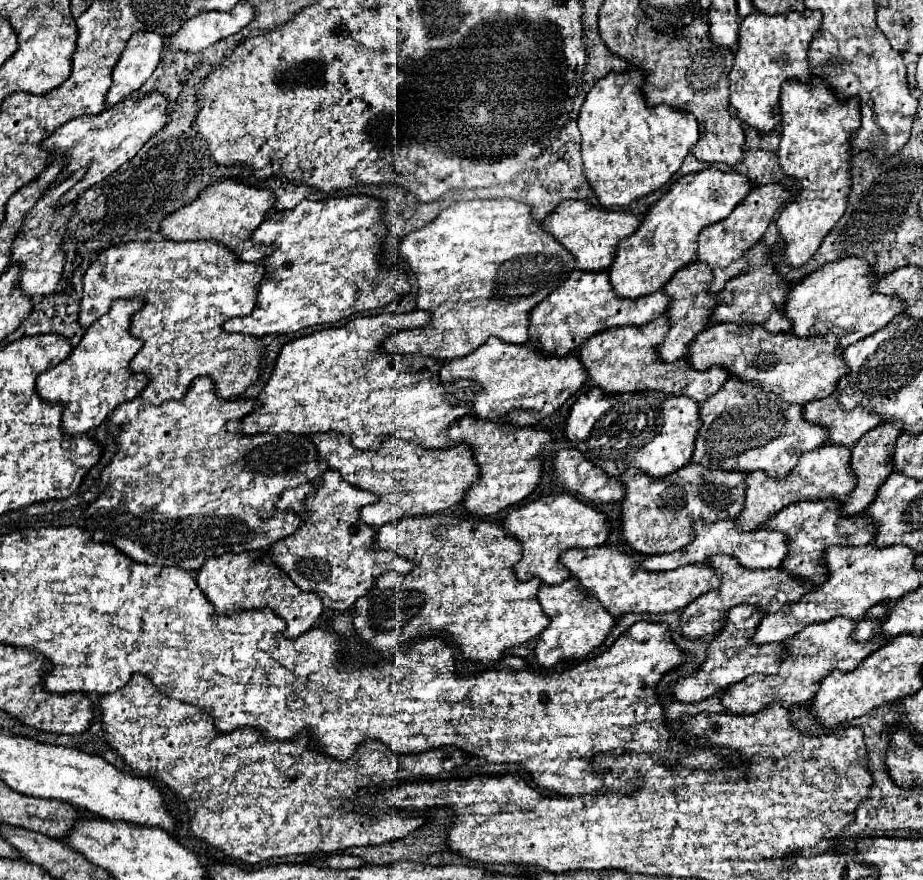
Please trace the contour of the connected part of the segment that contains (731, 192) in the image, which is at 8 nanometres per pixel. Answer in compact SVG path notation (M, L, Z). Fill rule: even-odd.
M713 166L679 178L671 190L645 214L641 226L629 238L623 238L615 262L609 268L615 294L639 298L661 290L669 278L697 258L697 236L703 228L727 218L751 192L751 180L735 172L721 172Z

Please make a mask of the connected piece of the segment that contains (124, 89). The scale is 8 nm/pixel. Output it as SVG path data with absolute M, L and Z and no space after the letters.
M153 32L133 34L119 62L113 68L113 86L107 92L107 106L115 106L139 90L155 72L163 52L163 38Z

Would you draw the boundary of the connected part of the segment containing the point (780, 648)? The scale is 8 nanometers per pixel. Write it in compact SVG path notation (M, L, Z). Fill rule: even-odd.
M739 604L729 610L729 622L725 622L725 630L717 632L707 650L707 662L695 672L683 676L683 680L675 682L671 688L671 694L675 700L681 702L701 702L711 698L717 692L727 690L729 686L741 682L743 678L761 672L761 674L777 674L781 658L787 656L787 648L783 644L753 644L751 636L757 630L761 618L765 616L763 610L751 604Z

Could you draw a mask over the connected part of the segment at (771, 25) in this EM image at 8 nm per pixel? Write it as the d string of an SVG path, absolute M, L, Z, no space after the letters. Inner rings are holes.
M803 10L803 12L785 12L785 14L761 14L753 12L743 18L739 24L739 40L735 52L735 64L729 74L729 114L743 120L745 124L771 132L781 122L779 112L779 92L781 84L789 78L807 80L807 50L813 38L813 32L821 26L819 10Z

